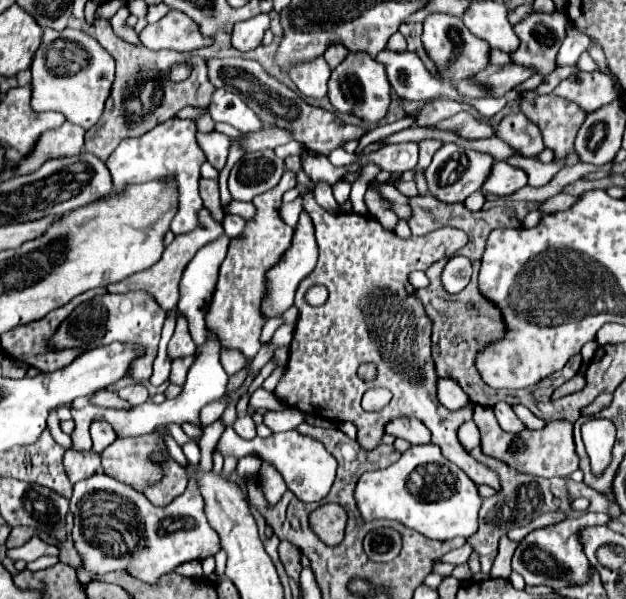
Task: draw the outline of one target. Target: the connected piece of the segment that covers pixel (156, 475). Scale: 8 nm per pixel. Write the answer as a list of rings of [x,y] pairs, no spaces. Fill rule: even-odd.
[[[157,428],[155,432],[151,434],[145,434],[145,436],[135,436],[135,438],[117,438],[111,446],[107,446],[103,452],[101,452],[101,468],[107,476],[113,476],[117,478],[119,482],[123,484],[129,484],[131,488],[143,492],[145,486],[149,484],[155,484],[161,480],[163,472],[161,468],[149,460],[149,456],[153,452],[167,452],[165,448],[165,442],[163,442],[163,436],[165,434],[165,428]]]

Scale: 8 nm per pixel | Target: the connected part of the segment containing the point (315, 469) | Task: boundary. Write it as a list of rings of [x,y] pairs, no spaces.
[[[229,426],[225,428],[217,448],[221,450],[223,456],[237,456],[243,458],[247,454],[259,454],[263,460],[269,460],[277,466],[277,470],[283,474],[287,488],[303,502],[319,502],[323,496],[329,492],[333,478],[335,478],[335,458],[325,450],[323,444],[309,436],[301,436],[299,432],[287,430],[279,434],[271,434],[269,438],[253,438],[253,440],[243,440],[235,434],[235,430]]]

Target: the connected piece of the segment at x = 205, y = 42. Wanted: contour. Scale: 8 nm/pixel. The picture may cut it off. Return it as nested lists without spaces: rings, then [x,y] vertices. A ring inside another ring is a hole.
[[[171,10],[157,24],[145,26],[139,34],[141,42],[149,50],[175,50],[175,52],[191,52],[197,48],[205,48],[213,44],[213,38],[201,36],[201,30],[189,16],[183,12]]]

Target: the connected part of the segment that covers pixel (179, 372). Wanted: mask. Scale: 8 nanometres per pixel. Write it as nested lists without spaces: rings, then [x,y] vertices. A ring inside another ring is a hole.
[[[195,356],[173,360],[173,364],[171,364],[171,376],[169,376],[171,384],[177,384],[177,386],[183,386],[183,384],[185,384],[187,370],[189,370],[189,366],[193,364],[193,360],[195,360]]]

